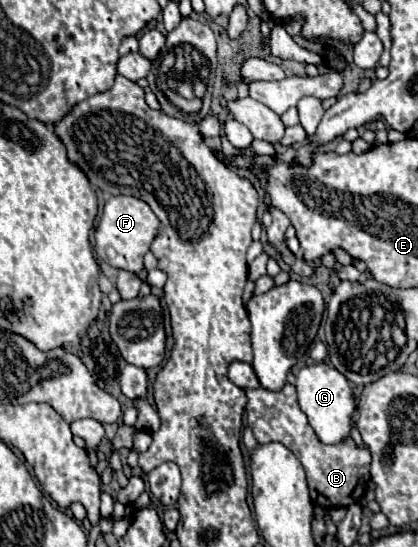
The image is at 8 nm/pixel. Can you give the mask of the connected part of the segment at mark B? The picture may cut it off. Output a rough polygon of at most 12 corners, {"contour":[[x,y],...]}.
{"contour":[[291,384],[249,388],[259,444],[281,442],[307,472],[315,506],[359,502],[369,450],[319,442]]}

